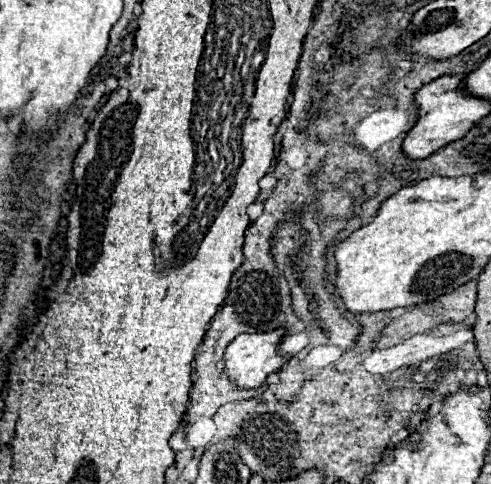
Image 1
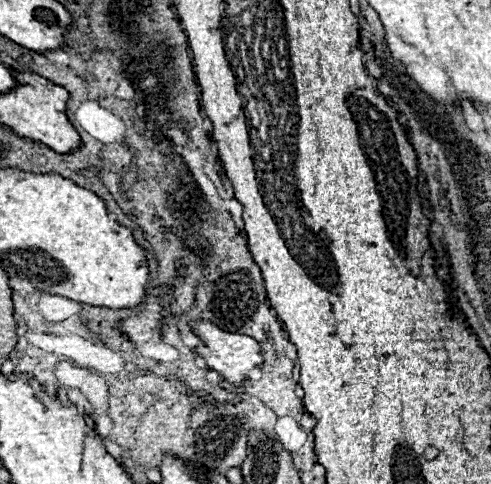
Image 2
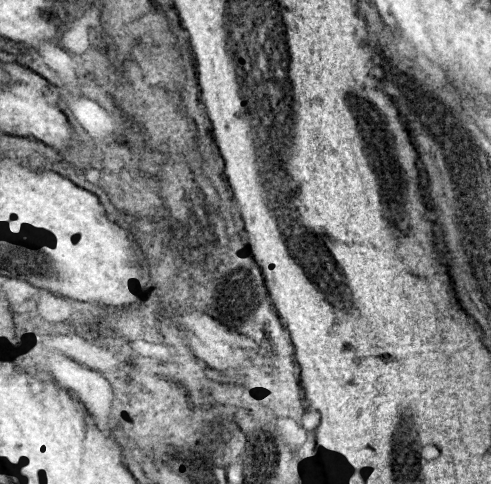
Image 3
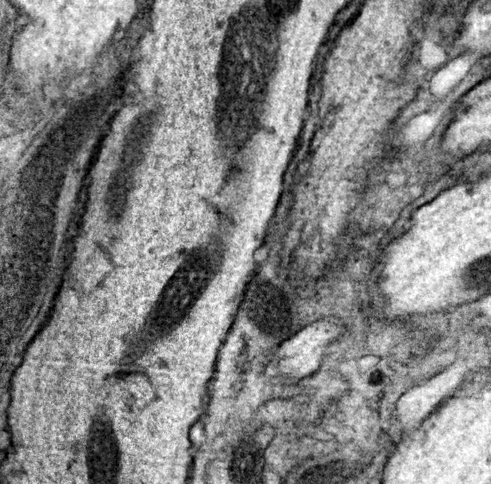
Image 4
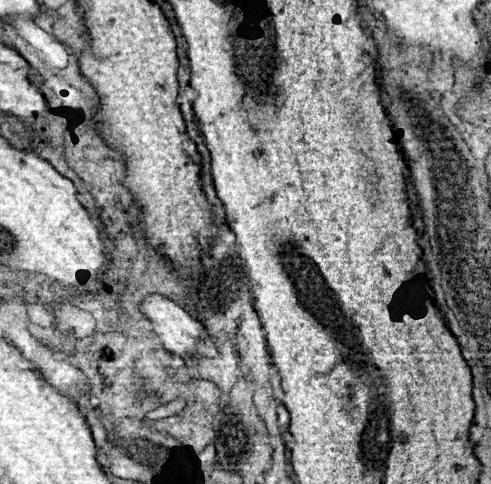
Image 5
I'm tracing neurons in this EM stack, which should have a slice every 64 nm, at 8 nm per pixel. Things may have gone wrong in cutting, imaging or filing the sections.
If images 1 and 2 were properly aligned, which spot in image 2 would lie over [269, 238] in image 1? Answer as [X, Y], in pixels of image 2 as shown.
[221, 238]

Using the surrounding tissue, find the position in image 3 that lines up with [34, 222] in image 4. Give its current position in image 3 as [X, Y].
[474, 206]

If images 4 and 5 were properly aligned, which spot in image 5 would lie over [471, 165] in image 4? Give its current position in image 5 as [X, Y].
[22, 137]

